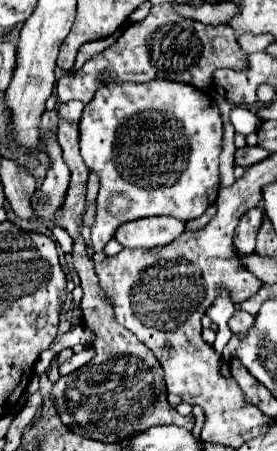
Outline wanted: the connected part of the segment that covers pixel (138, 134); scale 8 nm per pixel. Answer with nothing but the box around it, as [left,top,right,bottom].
[81,80,223,252]

